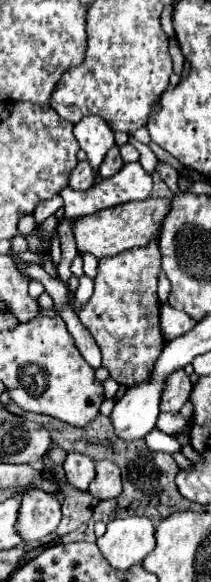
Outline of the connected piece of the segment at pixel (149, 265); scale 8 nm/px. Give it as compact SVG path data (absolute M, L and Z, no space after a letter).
M148 241L146 247L128 249L118 257L106 257L98 265L94 279L94 295L78 311L82 325L92 333L102 349L102 367L110 377L126 389L148 381L164 349L164 335L160 329L160 301L156 295L160 275L160 249L158 241Z

